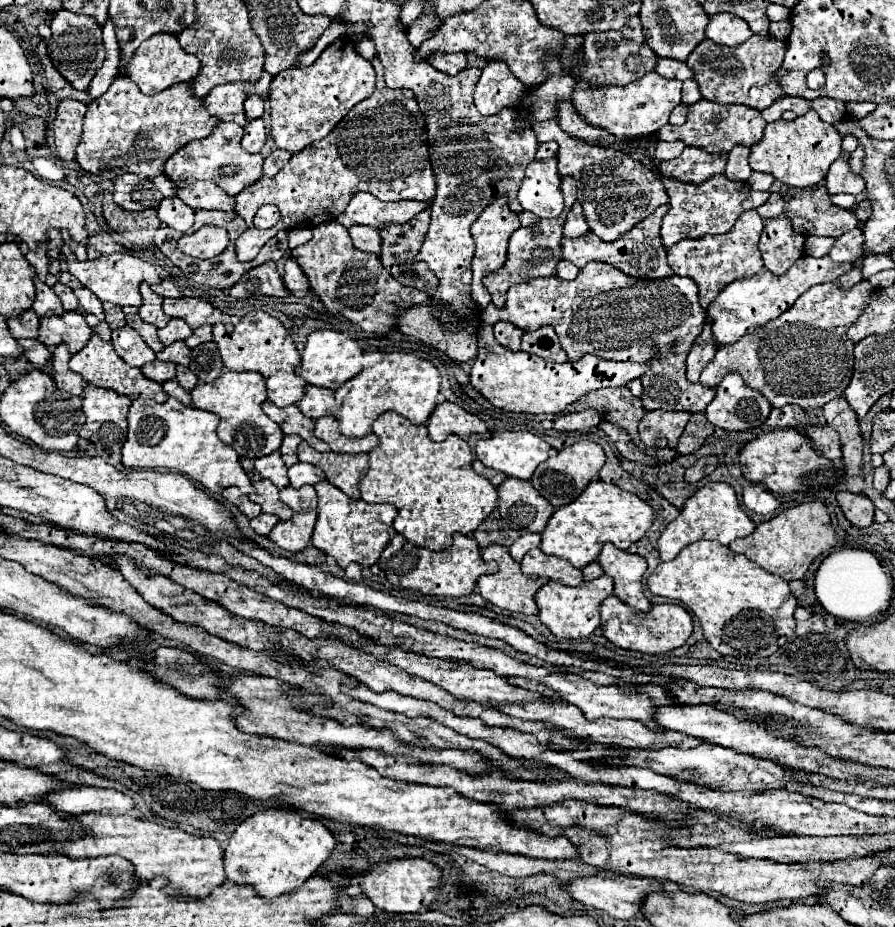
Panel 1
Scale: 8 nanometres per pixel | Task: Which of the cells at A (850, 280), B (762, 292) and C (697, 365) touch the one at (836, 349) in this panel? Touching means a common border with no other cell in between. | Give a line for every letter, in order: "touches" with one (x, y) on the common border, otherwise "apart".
A: touches (849, 287)
B: touches (775, 317)
C: touches (706, 364)

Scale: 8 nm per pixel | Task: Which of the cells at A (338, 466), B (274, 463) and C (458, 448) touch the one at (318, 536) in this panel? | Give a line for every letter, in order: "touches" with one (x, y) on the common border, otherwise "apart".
A: touches (341, 490)
B: apart
C: touches (382, 502)

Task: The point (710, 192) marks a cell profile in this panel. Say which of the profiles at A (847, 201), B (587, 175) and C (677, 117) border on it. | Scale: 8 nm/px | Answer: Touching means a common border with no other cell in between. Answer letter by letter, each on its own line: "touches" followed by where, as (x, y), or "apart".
A: apart
B: touches (664, 189)
C: apart

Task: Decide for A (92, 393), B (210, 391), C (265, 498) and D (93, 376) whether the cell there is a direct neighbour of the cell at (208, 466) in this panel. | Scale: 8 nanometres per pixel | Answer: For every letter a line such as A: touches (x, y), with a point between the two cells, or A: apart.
A: touches (127, 426)
B: touches (217, 428)
C: touches (252, 490)
D: touches (151, 399)

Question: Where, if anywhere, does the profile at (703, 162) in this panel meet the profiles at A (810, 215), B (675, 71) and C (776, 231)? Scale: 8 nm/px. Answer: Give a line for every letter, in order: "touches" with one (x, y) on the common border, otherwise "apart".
A: apart
B: apart
C: apart

